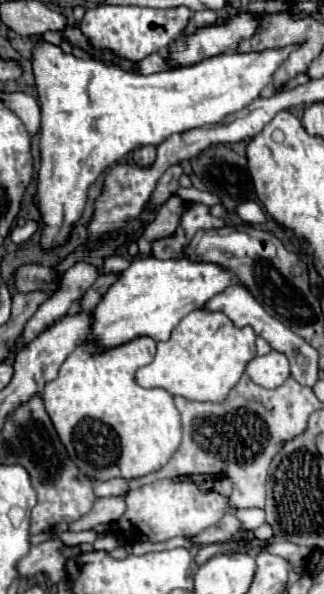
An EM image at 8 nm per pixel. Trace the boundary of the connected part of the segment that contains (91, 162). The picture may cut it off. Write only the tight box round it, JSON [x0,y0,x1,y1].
[32,40,300,248]

